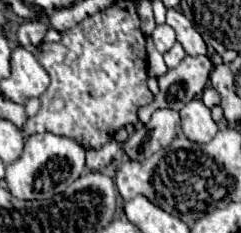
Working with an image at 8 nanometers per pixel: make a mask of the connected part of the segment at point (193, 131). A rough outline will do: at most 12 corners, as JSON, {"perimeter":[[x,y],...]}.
{"perimeter":[[199,99],[181,109],[185,137],[207,143],[217,135],[211,111]]}

